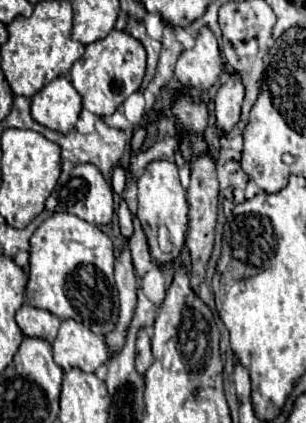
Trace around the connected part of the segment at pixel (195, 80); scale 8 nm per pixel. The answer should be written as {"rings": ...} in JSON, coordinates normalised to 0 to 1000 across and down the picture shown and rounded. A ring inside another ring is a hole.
{"rings":[[[657,64],[637,111],[605,116],[572,154],[572,182],[618,210],[676,215],[722,177],[722,121],[683,64]]]}

